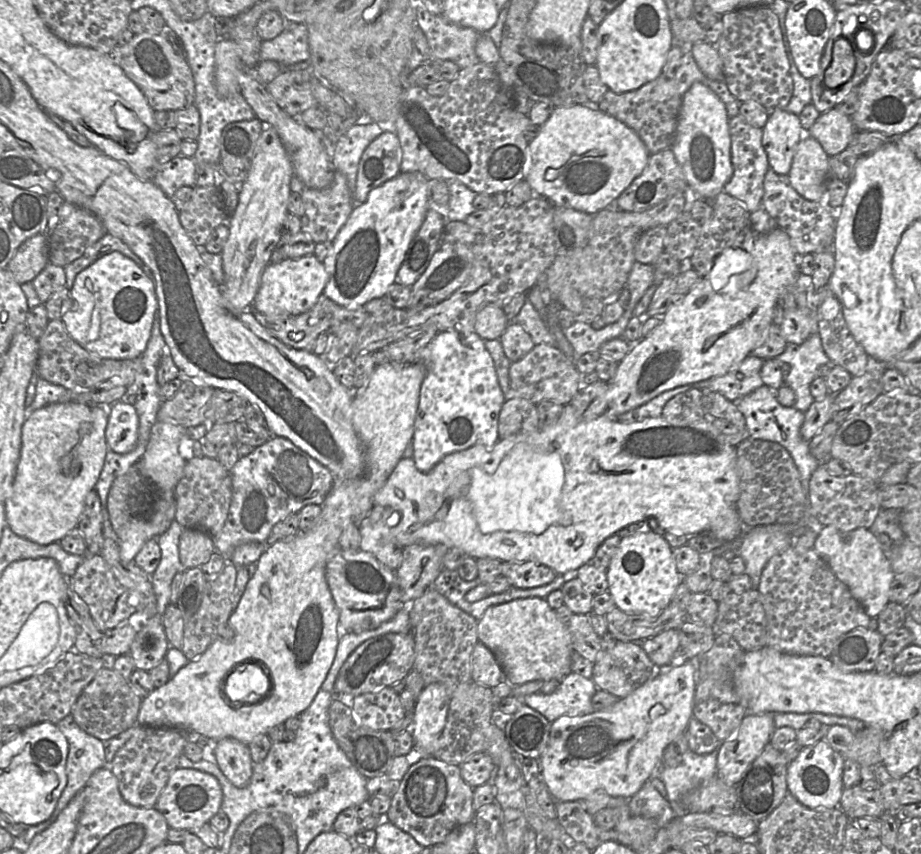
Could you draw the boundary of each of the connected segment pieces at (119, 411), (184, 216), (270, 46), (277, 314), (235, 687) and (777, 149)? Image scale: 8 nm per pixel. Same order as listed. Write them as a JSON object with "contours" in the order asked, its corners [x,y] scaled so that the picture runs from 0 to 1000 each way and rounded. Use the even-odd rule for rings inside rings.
{"contours":[[[[127,470],[117,477],[114,513],[118,527],[136,532],[145,526],[150,512],[151,492],[142,472]]],[[[212,217],[205,234],[194,246],[194,258],[214,289],[220,289],[232,268],[248,259],[237,217]]],[[[311,26],[308,36],[294,47],[286,47],[283,71],[296,70],[307,77],[336,74],[334,33],[329,27]]],[[[341,297],[293,307],[284,320],[274,362],[277,367],[289,370],[292,376],[305,376],[314,370],[331,367],[351,343],[355,328],[353,311]]],[[[267,775],[254,782],[243,795],[241,810],[246,820],[268,820],[295,806],[290,786],[282,775]]],[[[853,129],[844,130],[835,136],[827,155],[835,197],[846,205],[856,205],[863,174],[873,162],[868,137]]]]}

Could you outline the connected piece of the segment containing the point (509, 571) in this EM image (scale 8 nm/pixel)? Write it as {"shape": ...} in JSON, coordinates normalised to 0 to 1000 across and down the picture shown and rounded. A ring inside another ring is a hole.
{"shape":[[[546,658],[545,673],[556,687],[585,687],[599,681],[605,672],[597,664],[580,658]]]}

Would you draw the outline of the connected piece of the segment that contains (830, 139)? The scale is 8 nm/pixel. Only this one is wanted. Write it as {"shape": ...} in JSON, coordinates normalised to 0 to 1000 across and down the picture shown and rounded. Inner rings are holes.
{"shape":[[[904,126],[893,132],[876,156],[890,167],[900,184],[903,184],[922,171],[928,152],[924,137]]]}

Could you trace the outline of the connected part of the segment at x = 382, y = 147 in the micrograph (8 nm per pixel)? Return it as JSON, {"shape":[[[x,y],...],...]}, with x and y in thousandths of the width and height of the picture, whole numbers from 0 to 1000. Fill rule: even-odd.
{"shape":[[[416,153],[395,176],[388,199],[385,238],[394,238],[403,222],[434,203],[435,172],[428,155]]]}

